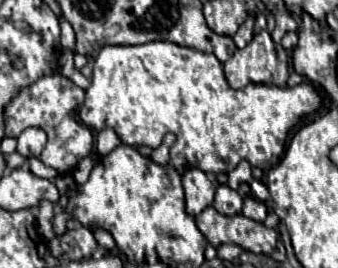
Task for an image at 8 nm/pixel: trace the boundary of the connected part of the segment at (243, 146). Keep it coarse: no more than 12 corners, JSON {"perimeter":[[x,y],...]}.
{"perimeter":[[102,46],[78,118],[184,174],[270,170],[318,92],[214,54]]}

